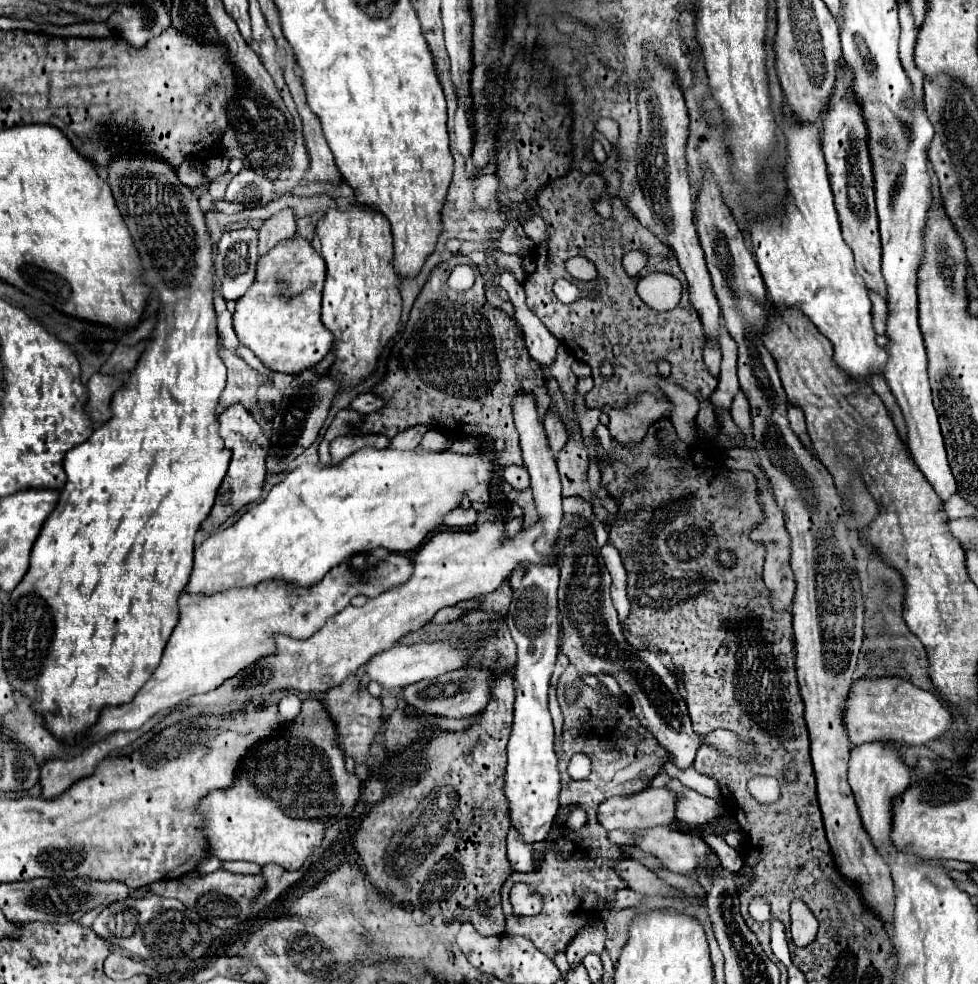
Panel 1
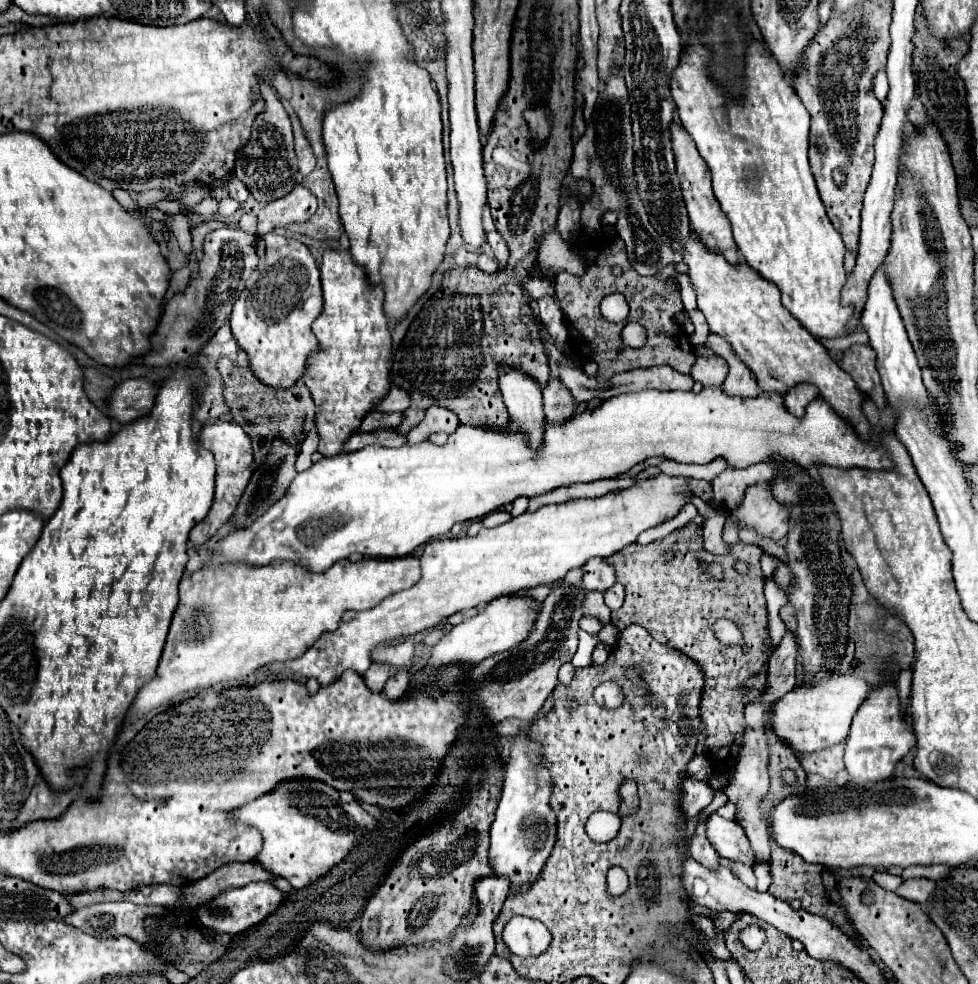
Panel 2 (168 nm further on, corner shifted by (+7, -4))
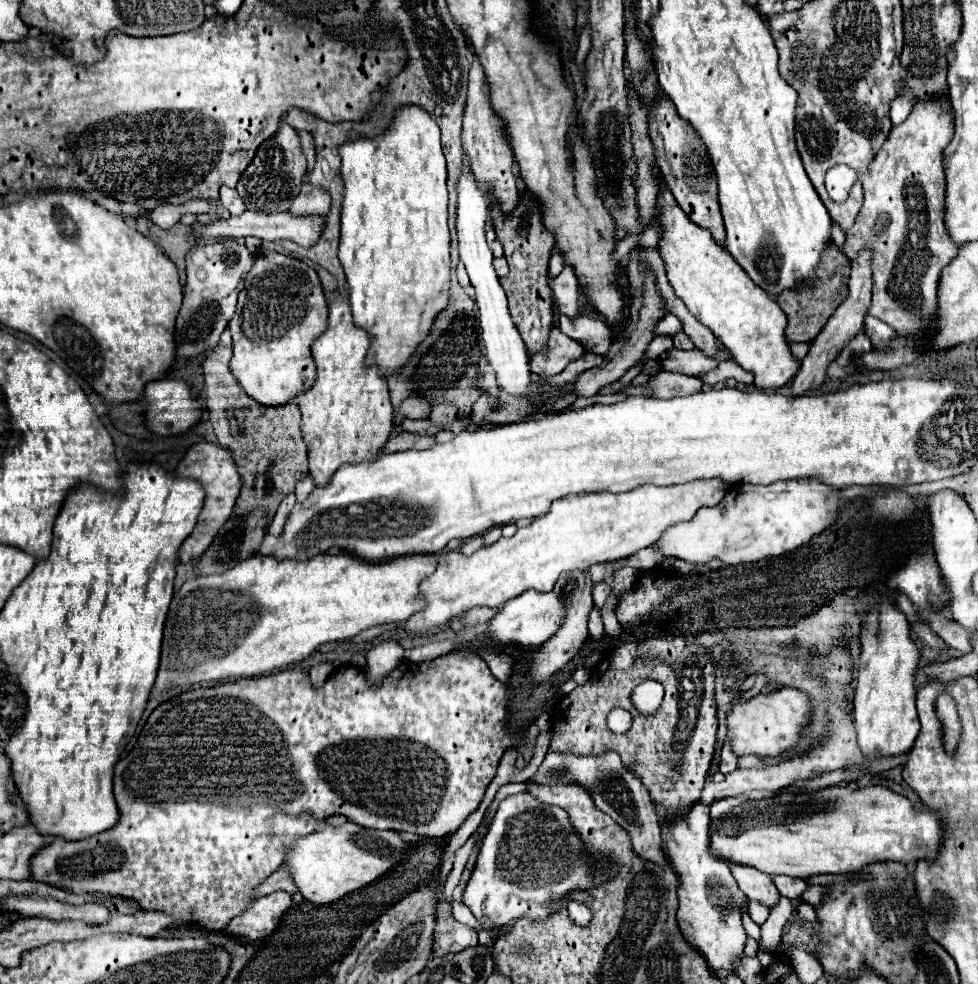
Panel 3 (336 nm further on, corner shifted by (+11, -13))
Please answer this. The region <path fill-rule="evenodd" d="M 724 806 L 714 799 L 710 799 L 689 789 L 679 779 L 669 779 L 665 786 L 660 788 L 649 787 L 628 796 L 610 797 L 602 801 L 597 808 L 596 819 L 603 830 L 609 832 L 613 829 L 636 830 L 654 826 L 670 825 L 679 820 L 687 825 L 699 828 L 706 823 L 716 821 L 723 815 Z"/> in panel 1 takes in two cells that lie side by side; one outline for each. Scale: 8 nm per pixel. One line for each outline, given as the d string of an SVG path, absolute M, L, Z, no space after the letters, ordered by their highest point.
M669 779L664 787L675 797L675 818L691 827L699 828L712 823L725 813L721 803L703 797L701 793L683 785L679 779Z
M645 788L628 796L610 797L602 801L597 808L596 819L603 830L636 830L654 826L670 825L675 818L675 797L667 788Z

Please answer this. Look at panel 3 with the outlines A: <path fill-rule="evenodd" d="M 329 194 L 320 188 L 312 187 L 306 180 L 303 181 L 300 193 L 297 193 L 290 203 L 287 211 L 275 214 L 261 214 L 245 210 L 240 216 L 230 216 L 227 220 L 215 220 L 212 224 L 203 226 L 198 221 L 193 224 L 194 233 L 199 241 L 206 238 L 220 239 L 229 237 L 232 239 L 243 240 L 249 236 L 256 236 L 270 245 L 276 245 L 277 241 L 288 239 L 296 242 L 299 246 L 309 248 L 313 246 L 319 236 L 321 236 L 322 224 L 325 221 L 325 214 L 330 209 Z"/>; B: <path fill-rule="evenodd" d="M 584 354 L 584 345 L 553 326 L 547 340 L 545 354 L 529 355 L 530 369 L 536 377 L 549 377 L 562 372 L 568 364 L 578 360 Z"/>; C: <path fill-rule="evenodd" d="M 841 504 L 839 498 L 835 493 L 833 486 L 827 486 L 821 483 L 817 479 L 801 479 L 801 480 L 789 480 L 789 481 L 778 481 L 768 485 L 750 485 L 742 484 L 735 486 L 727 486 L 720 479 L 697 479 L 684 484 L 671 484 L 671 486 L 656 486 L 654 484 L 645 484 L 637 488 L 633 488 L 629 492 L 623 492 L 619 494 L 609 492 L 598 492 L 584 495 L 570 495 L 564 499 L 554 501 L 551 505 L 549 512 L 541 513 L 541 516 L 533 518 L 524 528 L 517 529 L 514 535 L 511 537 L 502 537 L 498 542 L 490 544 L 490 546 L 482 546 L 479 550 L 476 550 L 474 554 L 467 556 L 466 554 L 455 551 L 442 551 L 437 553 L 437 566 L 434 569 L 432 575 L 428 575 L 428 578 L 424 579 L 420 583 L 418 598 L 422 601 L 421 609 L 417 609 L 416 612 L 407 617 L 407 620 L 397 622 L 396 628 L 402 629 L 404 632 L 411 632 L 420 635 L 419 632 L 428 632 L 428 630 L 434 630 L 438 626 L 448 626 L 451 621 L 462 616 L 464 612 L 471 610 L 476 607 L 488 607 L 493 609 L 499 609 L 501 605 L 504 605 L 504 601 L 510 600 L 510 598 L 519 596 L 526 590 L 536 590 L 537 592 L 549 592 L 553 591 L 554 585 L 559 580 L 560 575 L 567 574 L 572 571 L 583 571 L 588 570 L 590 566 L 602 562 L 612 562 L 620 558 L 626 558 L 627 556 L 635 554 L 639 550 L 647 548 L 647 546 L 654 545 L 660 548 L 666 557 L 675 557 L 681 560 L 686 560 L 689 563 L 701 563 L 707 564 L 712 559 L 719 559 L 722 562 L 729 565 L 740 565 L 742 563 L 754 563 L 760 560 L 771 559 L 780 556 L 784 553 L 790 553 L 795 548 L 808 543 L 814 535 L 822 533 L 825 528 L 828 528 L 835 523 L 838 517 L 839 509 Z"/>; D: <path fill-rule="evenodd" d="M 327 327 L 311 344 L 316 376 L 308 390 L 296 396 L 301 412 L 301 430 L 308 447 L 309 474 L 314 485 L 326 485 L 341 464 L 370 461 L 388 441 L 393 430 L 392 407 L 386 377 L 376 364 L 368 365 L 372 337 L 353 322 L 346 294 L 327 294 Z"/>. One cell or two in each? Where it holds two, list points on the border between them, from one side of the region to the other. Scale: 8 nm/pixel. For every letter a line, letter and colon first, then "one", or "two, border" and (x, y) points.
A: two, border (287, 210), (291, 215), (305, 216), (316, 214), (324, 216)
B: one
C: two, border (728, 487), (723, 498), (717, 503), (702, 506), (690, 519), (675, 523), (652, 544)
D: one

